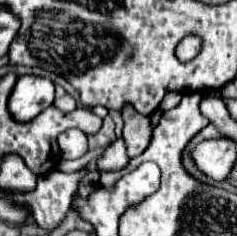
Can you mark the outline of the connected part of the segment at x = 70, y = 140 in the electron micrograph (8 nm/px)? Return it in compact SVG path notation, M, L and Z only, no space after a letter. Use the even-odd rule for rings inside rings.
M69 129L59 135L59 149L63 159L79 159L87 153L87 135L79 129Z

